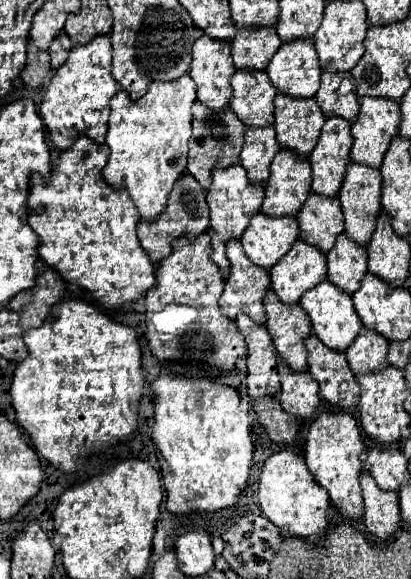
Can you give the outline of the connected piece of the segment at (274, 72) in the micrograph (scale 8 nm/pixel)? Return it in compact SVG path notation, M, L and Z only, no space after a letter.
M310 38L282 42L266 68L272 84L288 96L314 96L320 86L320 64Z

